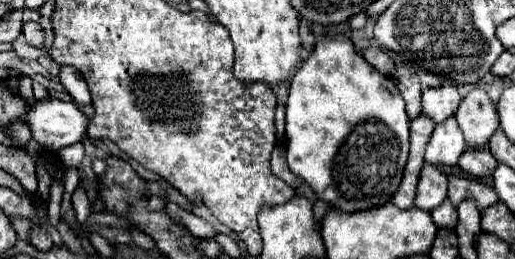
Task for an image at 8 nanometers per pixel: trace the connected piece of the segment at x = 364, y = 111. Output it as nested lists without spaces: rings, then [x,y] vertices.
[[[347,35],[317,37],[315,49],[295,71],[285,105],[287,165],[313,187],[317,199],[333,203],[333,207],[347,213],[391,201],[391,195],[401,183],[409,155],[409,117],[395,79],[375,71]]]

